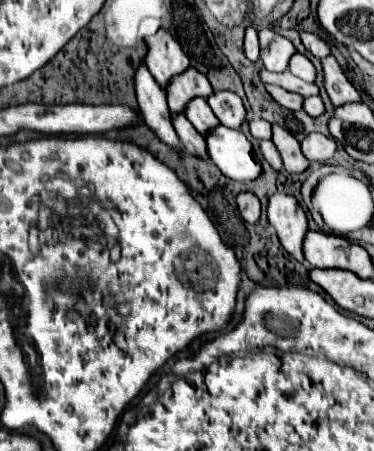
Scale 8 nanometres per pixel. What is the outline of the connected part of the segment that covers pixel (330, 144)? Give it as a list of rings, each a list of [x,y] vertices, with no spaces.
[[[317,132],[307,134],[301,142],[301,150],[305,158],[311,162],[327,162],[329,158],[333,158],[335,148],[337,148],[337,142],[333,138],[327,138]]]

